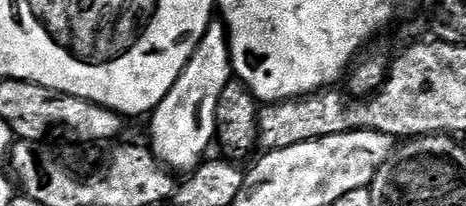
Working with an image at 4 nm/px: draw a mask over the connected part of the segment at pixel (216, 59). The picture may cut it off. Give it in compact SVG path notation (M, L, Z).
M214 18L199 46L195 46L195 54L191 54L187 66L183 66L183 74L179 74L175 86L171 86L167 98L163 98L148 117L148 143L153 155L166 168L177 174L188 174L206 159L205 151L215 144L215 110L219 110L219 94L223 94L223 86L227 86L234 76L233 59L229 53L229 29L220 19Z

